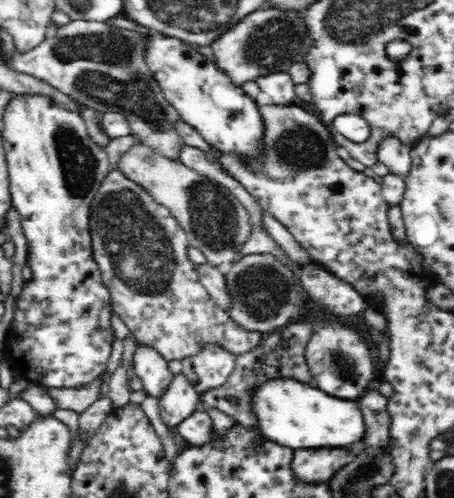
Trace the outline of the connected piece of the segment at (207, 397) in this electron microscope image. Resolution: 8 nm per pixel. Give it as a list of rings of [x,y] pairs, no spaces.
[[[298,322],[280,327],[272,334],[265,334],[262,338],[264,340],[263,344],[254,348],[252,352],[237,355],[236,366],[221,387],[199,394],[199,402],[208,408],[218,408],[236,422],[244,423],[244,426],[258,429],[256,415],[253,414],[251,409],[251,392],[256,386],[261,385],[268,378],[276,377],[292,377],[313,387],[315,386],[315,380],[310,374],[304,356],[307,340],[310,340],[312,333],[313,324],[311,322]]]

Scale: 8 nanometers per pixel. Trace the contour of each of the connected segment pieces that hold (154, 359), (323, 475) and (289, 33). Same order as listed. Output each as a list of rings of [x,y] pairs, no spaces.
[[[137,343],[131,369],[141,378],[143,390],[147,395],[156,398],[164,392],[171,381],[172,372],[168,369],[168,361],[152,345]]]
[[[302,447],[294,452],[292,471],[300,481],[328,481],[340,468],[350,466],[357,453],[350,447]]]
[[[269,6],[247,14],[212,42],[215,56],[212,62],[223,70],[233,83],[240,86],[262,75],[288,73],[290,66],[298,60],[302,61],[314,44],[302,12],[303,10]]]

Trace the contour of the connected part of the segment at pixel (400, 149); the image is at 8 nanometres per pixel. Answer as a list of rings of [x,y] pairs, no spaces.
[[[388,136],[380,142],[376,155],[378,155],[378,161],[388,168],[390,174],[400,176],[403,180],[406,180],[408,172],[412,168],[409,150],[410,147],[402,140],[396,139],[395,136]]]

